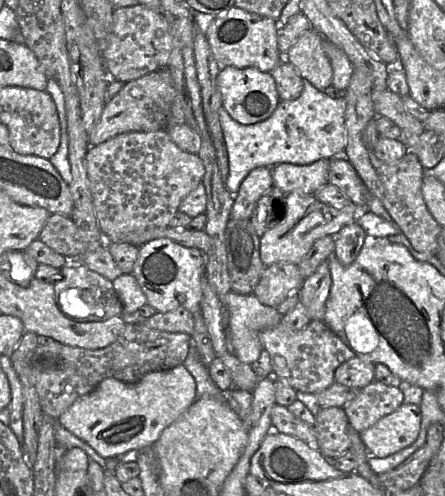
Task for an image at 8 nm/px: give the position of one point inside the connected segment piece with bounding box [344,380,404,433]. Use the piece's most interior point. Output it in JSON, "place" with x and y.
{"place":[376,400]}

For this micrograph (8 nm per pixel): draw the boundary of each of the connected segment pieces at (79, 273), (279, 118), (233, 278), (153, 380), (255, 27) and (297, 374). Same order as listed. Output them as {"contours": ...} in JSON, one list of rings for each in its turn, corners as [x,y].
{"contours":[[[[71,260],[61,269],[61,273],[63,279],[54,284],[54,290],[57,303],[66,315],[77,319],[86,319],[95,315],[98,309],[102,309],[105,311],[105,316],[99,320],[106,320],[113,316],[123,316],[122,302],[110,280],[90,270],[84,264]]],[[[303,80],[303,90],[294,100],[280,101],[266,120],[243,125],[221,107],[218,111],[226,149],[229,174],[225,186],[235,195],[245,177],[257,167],[274,167],[281,163],[308,165],[320,159],[343,155],[345,148],[345,95],[331,98]]],[[[230,218],[225,229],[225,246],[231,291],[254,294],[266,266],[260,259],[260,237],[251,221]]],[[[184,367],[155,371],[144,375],[137,383],[126,383],[117,379],[104,379],[92,392],[79,397],[58,419],[76,437],[87,442],[106,459],[117,459],[129,451],[139,451],[153,446],[162,432],[175,422],[197,399],[195,379]]],[[[233,6],[224,15],[215,17],[206,37],[213,56],[221,67],[253,67],[270,73],[284,60],[277,44],[276,27],[276,20]]],[[[311,320],[299,331],[286,329],[282,324],[260,333],[260,340],[271,359],[273,376],[296,391],[317,394],[332,385],[335,370],[356,354],[324,321]]]]}

